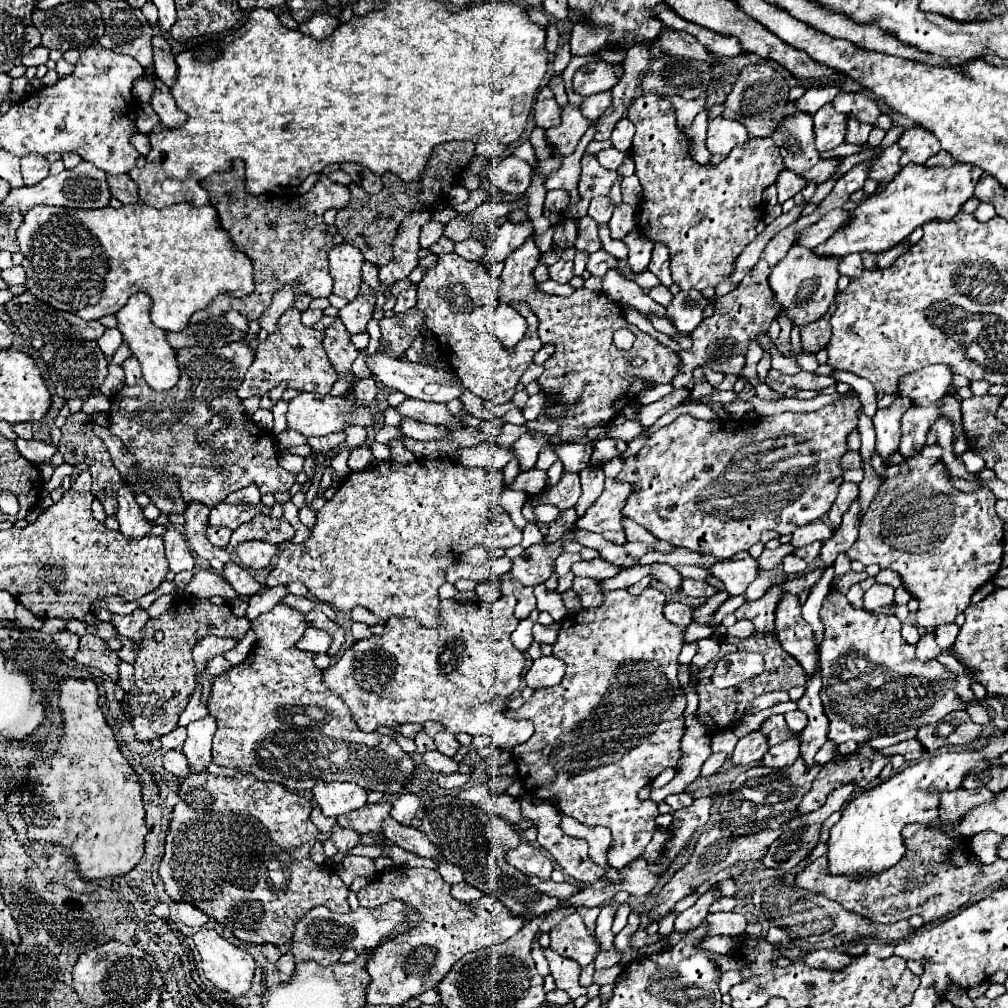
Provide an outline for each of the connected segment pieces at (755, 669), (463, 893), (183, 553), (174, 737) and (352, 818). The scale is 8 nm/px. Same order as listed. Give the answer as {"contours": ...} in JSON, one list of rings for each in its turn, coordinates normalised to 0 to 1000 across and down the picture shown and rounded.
{"contours":[[[[745,647],[724,648],[712,656],[706,677],[713,684],[729,681],[744,672],[750,672],[758,664],[755,649]]],[[[460,874],[458,876],[452,876],[448,878],[448,890],[454,892],[454,894],[474,894],[478,890],[478,886],[466,878],[462,878]]],[[[167,525],[163,531],[163,543],[165,543],[165,555],[169,559],[169,566],[190,566],[192,564],[192,553],[187,545],[187,539],[181,529]]],[[[175,721],[167,729],[163,729],[159,735],[163,743],[177,743],[183,737],[183,733],[185,733],[185,721]]],[[[363,797],[357,803],[335,810],[334,815],[339,820],[349,820],[359,828],[365,826],[365,828],[377,830],[381,824],[379,814],[385,811],[387,803],[389,803],[389,797],[373,797],[373,799]]]]}

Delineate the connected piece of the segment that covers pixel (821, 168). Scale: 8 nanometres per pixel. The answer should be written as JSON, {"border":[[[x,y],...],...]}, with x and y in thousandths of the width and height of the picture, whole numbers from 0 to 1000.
{"border":[[[835,156],[817,158],[812,164],[808,164],[808,168],[804,168],[804,172],[800,172],[800,178],[808,180],[808,182],[817,182],[817,180],[821,180],[831,170],[833,162],[835,162]]]}

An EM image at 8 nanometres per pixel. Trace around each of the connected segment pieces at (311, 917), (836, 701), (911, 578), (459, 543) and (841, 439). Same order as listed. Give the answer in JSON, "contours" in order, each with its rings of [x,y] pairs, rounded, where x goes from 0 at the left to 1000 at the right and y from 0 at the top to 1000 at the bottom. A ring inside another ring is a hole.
{"contours":[[[[385,894],[371,902],[353,902],[347,906],[331,906],[323,900],[312,900],[294,916],[290,945],[294,953],[315,953],[317,957],[333,955],[343,941],[357,945],[359,941],[371,941],[379,934],[391,932],[395,926],[405,926],[415,918],[415,904],[401,894]]],[[[823,582],[815,606],[817,634],[813,638],[813,662],[815,662],[815,697],[817,707],[823,713],[821,733],[827,737],[851,735],[857,737],[865,731],[887,729],[903,721],[915,721],[919,717],[931,717],[942,705],[954,703],[950,691],[942,684],[942,668],[935,664],[931,656],[911,656],[905,650],[905,640],[899,638],[893,630],[895,618],[891,612],[881,612],[875,608],[863,608],[849,604],[829,582]]],[[[913,453],[909,458],[910,459],[902,461],[903,469],[901,469],[901,471],[887,473],[887,475],[879,475],[879,477],[873,481],[873,487],[871,487],[869,495],[865,497],[865,501],[863,501],[861,507],[859,507],[859,511],[855,513],[851,535],[849,535],[849,539],[843,543],[841,553],[843,553],[843,557],[855,557],[857,561],[869,559],[869,561],[873,561],[875,564],[883,563],[885,566],[889,566],[889,568],[895,572],[895,578],[899,580],[901,588],[903,588],[905,592],[909,592],[909,594],[915,596],[915,604],[911,604],[911,608],[909,608],[911,620],[913,620],[913,622],[931,622],[931,620],[937,620],[937,618],[944,618],[946,612],[948,612],[950,608],[954,608],[954,606],[960,602],[964,588],[966,588],[972,580],[976,580],[978,576],[982,576],[982,574],[986,572],[986,568],[992,564],[992,559],[994,559],[996,519],[992,521],[992,515],[990,515],[988,507],[986,507],[988,493],[986,493],[986,489],[984,489],[982,485],[976,483],[976,485],[970,485],[970,487],[964,487],[964,489],[952,489],[950,485],[946,485],[946,483],[942,481],[942,473],[937,469],[937,459],[935,457],[927,454]]],[[[415,455],[407,461],[385,457],[349,467],[315,509],[310,531],[298,541],[282,539],[272,564],[264,572],[264,582],[300,576],[313,596],[337,606],[359,600],[381,614],[389,610],[409,612],[419,622],[435,622],[438,616],[435,582],[440,578],[448,555],[468,541],[478,541],[488,547],[490,543],[504,545],[518,535],[518,527],[510,523],[506,511],[496,503],[494,491],[500,485],[498,475],[498,467],[478,463],[464,465],[446,455]]],[[[843,394],[806,410],[774,410],[754,414],[750,420],[730,416],[696,418],[685,412],[675,412],[665,422],[649,428],[641,441],[631,451],[621,455],[621,465],[617,465],[613,475],[617,473],[619,477],[625,477],[629,481],[629,489],[623,493],[617,511],[639,521],[657,537],[681,543],[694,551],[708,551],[712,555],[722,555],[734,547],[742,547],[754,537],[754,531],[760,525],[788,529],[792,523],[813,515],[827,499],[831,481],[835,479],[833,453],[841,447],[839,434],[849,424],[851,404],[853,398]],[[788,439],[802,439],[802,449],[798,449],[798,445],[786,445]],[[768,445],[776,447],[776,451],[770,453],[772,457],[760,459],[760,453],[764,453]]]]}

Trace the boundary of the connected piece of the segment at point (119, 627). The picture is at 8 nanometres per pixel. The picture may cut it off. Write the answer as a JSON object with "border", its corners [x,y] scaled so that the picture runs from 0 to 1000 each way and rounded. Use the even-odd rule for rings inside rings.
{"border":[[[137,602],[129,610],[111,610],[109,618],[113,620],[113,624],[119,630],[123,630],[123,632],[139,638],[139,626],[141,626],[141,622],[145,620],[147,614],[149,614],[147,606],[141,604],[141,602]]]}

